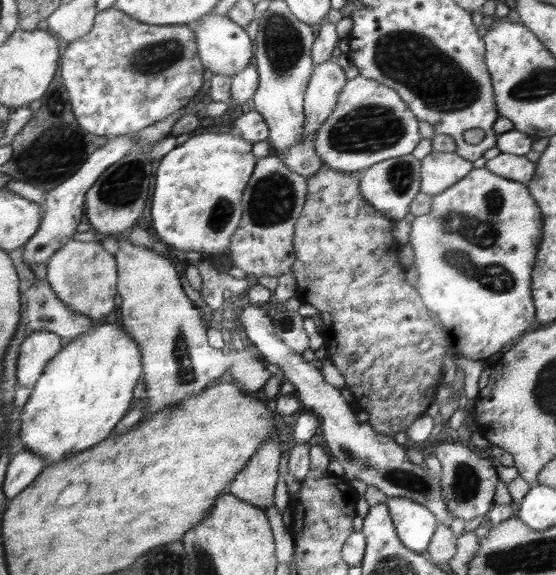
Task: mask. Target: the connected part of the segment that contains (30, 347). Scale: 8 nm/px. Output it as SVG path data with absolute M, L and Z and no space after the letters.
M32 332L19 347L17 383L32 388L52 358L64 347L64 340L55 332Z

